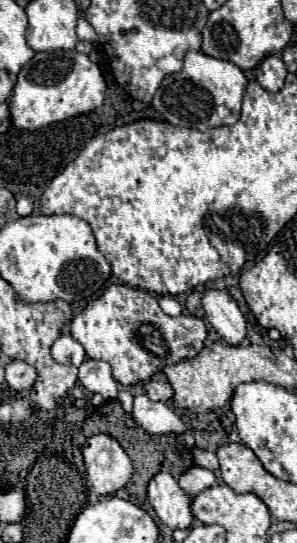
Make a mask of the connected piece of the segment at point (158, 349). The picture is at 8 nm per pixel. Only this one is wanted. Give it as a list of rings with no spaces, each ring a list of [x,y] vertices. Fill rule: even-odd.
[[[111,285],[101,297],[87,303],[87,307],[73,317],[71,337],[83,345],[87,357],[107,361],[115,381],[129,387],[149,381],[167,365],[195,357],[203,349],[207,327],[203,319],[193,315],[165,315],[157,305],[157,297],[145,289]]]

